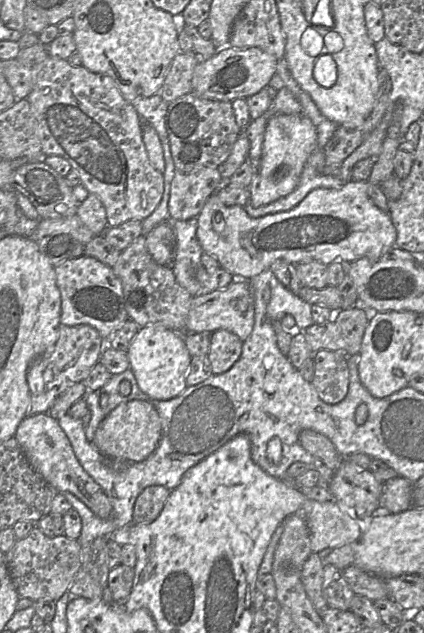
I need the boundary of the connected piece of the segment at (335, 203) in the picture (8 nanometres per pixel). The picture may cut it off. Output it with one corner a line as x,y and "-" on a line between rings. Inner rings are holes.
401,104
393,105
392,121
387,135
376,158
368,180
348,181
342,188
317,188
312,190
297,206
262,217
250,216
243,206
223,204
215,192
205,203
198,218
197,238
203,252
213,255
220,266
233,274
250,279
270,266
276,260
284,260
292,264
319,261
326,265
332,262
354,262
360,258
379,258
395,246
397,230
393,225
389,212
381,210
369,197
370,184
381,185
394,175
394,157
402,141
400,136

